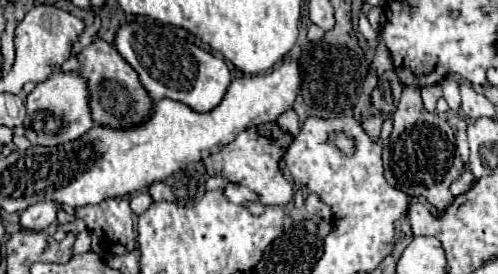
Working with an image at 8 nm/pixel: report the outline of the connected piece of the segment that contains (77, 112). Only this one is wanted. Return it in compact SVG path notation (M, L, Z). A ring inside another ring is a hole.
M55 71L55 75L39 83L25 101L27 117L23 127L31 145L61 145L87 133L95 125L89 107L89 95L89 85L79 71Z

